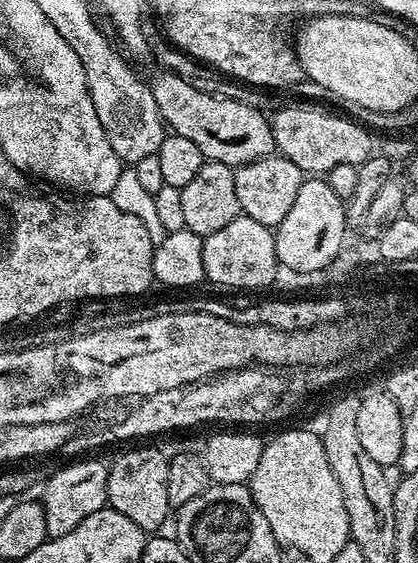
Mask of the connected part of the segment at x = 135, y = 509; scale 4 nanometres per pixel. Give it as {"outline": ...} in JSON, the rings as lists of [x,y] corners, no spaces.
{"outline":[[[152,448],[128,450],[118,455],[107,469],[107,505],[128,517],[140,529],[159,531],[156,529],[165,522],[171,507],[167,494],[169,466],[167,455]]]}

